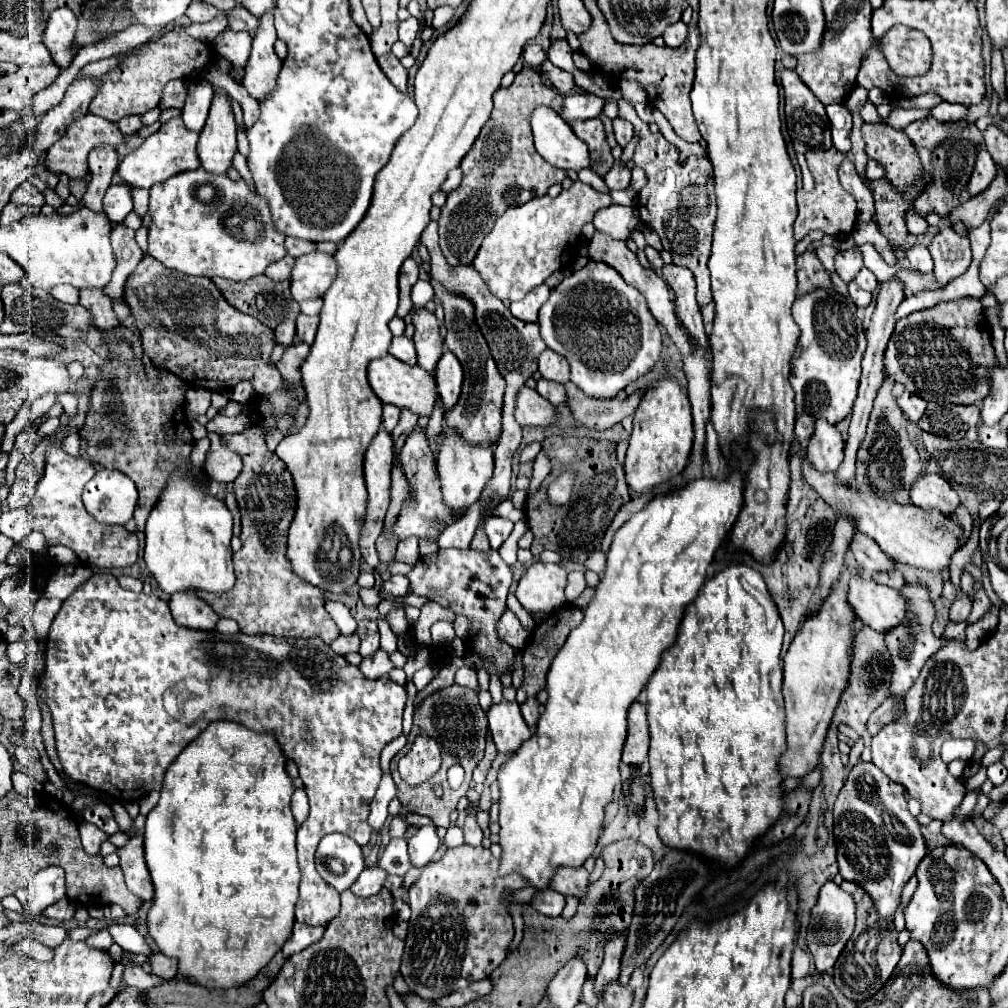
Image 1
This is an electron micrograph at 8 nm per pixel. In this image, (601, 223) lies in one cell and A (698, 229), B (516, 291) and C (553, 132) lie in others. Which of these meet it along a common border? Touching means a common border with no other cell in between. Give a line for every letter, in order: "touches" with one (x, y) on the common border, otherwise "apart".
A: touches (637, 213)
B: touches (600, 209)
C: apart

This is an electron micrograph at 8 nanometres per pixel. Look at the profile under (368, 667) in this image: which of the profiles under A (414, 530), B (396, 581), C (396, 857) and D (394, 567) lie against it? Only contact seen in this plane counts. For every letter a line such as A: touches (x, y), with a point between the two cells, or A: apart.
A: apart
B: apart
C: apart
D: apart

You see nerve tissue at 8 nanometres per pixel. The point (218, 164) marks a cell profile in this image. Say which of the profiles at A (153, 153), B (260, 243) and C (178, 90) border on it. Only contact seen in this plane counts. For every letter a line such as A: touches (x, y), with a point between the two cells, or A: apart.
A: touches (196, 151)
B: touches (210, 172)
C: apart

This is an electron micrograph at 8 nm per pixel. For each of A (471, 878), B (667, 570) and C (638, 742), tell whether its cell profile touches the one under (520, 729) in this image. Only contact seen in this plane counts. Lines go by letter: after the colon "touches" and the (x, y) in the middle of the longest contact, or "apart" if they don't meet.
A: apart
B: touches (523, 742)
C: apart

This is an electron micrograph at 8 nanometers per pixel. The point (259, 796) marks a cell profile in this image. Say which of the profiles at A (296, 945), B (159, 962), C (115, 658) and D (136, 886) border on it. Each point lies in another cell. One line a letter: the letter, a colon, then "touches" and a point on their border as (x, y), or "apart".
A: touches (287, 936)
B: touches (172, 956)
C: touches (230, 720)
D: touches (148, 869)

